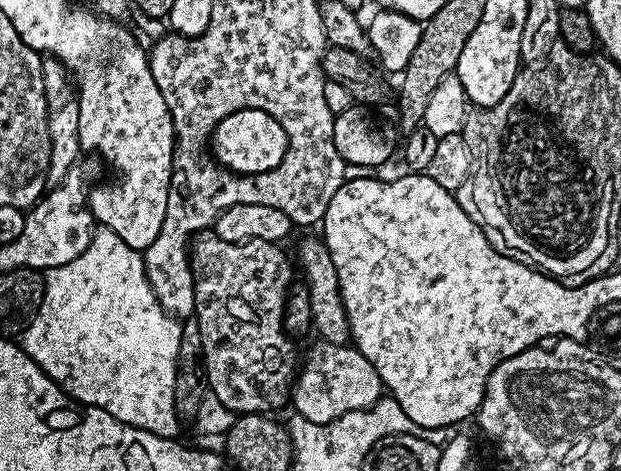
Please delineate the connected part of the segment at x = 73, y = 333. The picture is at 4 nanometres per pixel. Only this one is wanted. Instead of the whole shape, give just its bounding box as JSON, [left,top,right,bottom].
[20,227,182,438]

